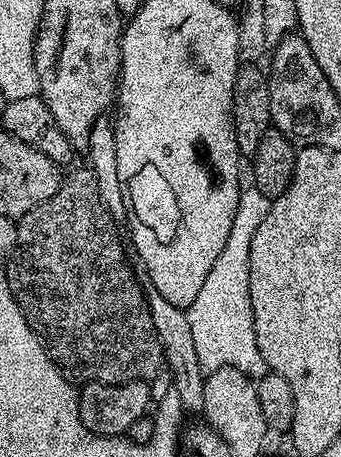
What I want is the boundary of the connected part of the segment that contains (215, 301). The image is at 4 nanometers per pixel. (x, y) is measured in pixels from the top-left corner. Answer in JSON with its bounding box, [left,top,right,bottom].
[185,188,271,375]

